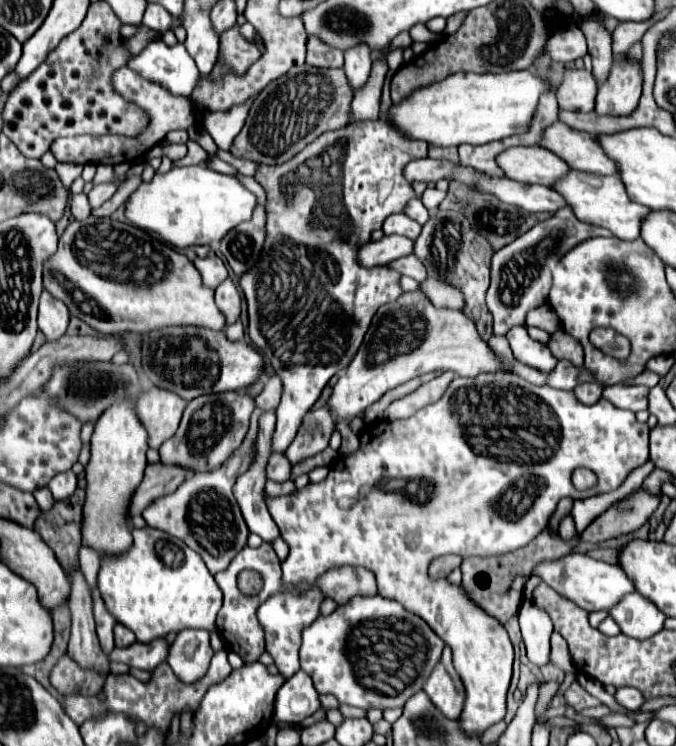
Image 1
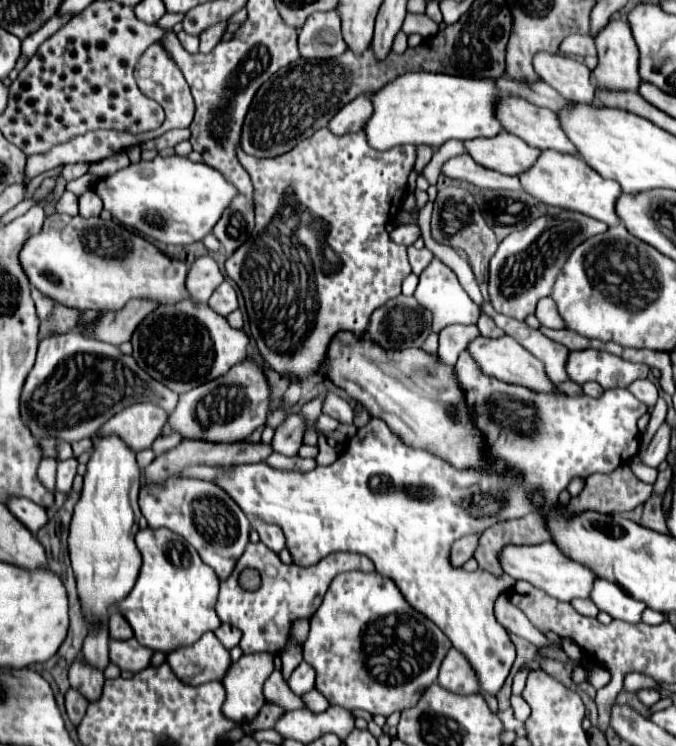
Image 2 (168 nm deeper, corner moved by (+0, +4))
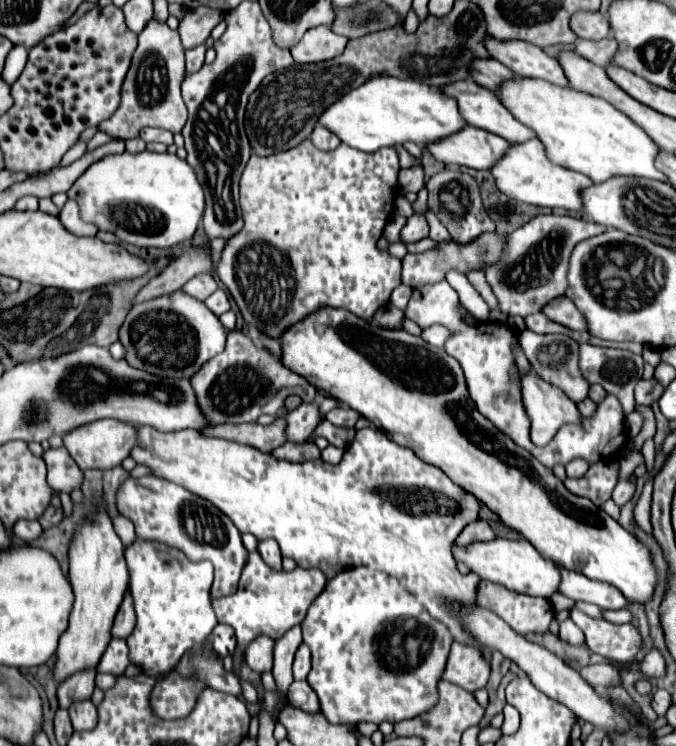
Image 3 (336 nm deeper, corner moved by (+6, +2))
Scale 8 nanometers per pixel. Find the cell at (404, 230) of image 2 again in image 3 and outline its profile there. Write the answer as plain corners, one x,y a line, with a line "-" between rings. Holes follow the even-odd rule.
414,214
414,216
408,218
408,222
406,222
404,230
402,230
402,240
404,242
418,242
418,240
428,236
428,230
430,230
428,220
424,216

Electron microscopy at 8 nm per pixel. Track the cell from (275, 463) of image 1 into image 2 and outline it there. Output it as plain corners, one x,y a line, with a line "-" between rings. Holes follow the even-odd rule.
290,414
288,420
276,428
272,450
292,458
298,454
298,448
302,446
302,436
304,436
304,426
300,414

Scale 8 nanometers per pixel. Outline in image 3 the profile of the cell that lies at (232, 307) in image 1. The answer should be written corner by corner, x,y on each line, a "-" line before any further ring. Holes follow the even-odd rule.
218,288
214,294
210,294
208,298
206,298
206,302
204,302
216,316
220,316
220,314
224,314
224,312
228,312
230,310
230,300
228,300
228,294
222,290
222,288

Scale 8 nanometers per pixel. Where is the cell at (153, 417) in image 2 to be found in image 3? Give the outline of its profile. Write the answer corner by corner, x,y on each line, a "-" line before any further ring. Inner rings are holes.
96,420
92,424
84,424
84,428
74,428
72,432
66,432
62,440
64,440
64,448
70,452
70,456
80,466
80,470
88,470
88,468
108,470
118,466
124,458
128,458
136,442
136,430
134,424
126,424
118,420

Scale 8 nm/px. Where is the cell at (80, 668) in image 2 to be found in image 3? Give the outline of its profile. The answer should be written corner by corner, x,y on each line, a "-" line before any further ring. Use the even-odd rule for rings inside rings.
90,700
74,702
68,712
70,712
70,720
72,720
74,730
92,730
96,726
98,712

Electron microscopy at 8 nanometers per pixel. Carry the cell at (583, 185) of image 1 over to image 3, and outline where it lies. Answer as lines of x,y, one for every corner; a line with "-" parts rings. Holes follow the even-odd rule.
538,138
520,142
520,144
510,144
508,154
504,154
492,168
490,168
494,182
500,192
508,194
510,198
534,206
546,206
546,208
566,208
566,210
580,210
582,200
580,200
580,190
590,186
592,180
580,172
562,168
558,164
552,164
546,158
544,146

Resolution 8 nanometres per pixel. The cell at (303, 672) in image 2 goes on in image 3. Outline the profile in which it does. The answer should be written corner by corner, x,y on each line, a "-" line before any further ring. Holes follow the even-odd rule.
300,644
294,656
294,680
306,680
310,672
310,648
306,644

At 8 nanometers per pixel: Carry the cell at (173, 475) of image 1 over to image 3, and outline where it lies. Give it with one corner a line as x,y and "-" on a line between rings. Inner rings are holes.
280,416
272,424
266,424
266,426
256,424
256,422
252,422
252,424
222,424
222,426
214,426
214,428
206,428
204,434
240,442
240,444
248,444
262,452
272,452
274,448
278,448
286,442
284,428
286,428
286,420

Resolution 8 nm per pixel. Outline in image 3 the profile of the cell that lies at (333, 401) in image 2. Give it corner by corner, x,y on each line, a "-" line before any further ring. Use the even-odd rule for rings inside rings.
230,330
226,348
220,356
214,356
192,376
192,386
198,396
198,404
212,426
218,424
240,424
256,422
266,402
266,414
276,414
284,406
286,396
298,394
304,402
312,402
316,388
308,384
300,374
288,370
280,358
270,354
266,348
254,346
254,342
240,330

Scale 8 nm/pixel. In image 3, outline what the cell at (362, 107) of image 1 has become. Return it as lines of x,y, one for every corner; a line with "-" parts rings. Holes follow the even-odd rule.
316,126
316,128
314,128
310,140
312,140
312,144
314,144
316,148
320,148
320,150
324,150
324,152
334,150
334,148
340,144
340,140
338,140
330,130
326,130
326,128
322,128
322,126

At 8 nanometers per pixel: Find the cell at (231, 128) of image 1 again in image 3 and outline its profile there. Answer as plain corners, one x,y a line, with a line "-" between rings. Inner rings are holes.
304,140
300,146
286,150
286,152
278,152
276,156
256,156
252,154
242,178
240,178
240,206
242,206
242,216
244,216
244,228
226,242
220,262
218,262
218,278
224,282
224,286
230,290
232,298
236,300
244,320
250,326
258,326
260,332
266,332
272,338
280,338
280,334
296,324
298,320
302,320
304,316
308,316
310,312
314,312
320,306
332,306
332,308
344,308
344,310
352,310
352,314
362,316
366,320
370,320
374,316
374,312
382,306
386,306
386,302
390,300
392,290
402,282
400,280
400,270
402,264
398,258
390,256
388,252
382,252
376,248
378,238
382,236
384,224
388,220
388,216
394,212
394,198
396,198
396,188
398,188
398,154
394,148
380,148
378,152
366,154
360,150
354,150
346,144
340,144
336,150
332,152
320,152
316,148
312,148
310,140

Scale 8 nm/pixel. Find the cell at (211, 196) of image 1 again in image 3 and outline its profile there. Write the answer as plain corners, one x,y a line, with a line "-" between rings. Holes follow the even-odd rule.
122,152
116,156
104,156
98,160
72,184
66,192
70,200
80,204
80,216
84,222
96,224
98,230
112,232
120,242
128,242
140,248
170,248
174,244
186,242
194,236
198,222
204,214
204,192
196,180
194,170
188,166
186,160
180,160
176,154
156,154
156,152

